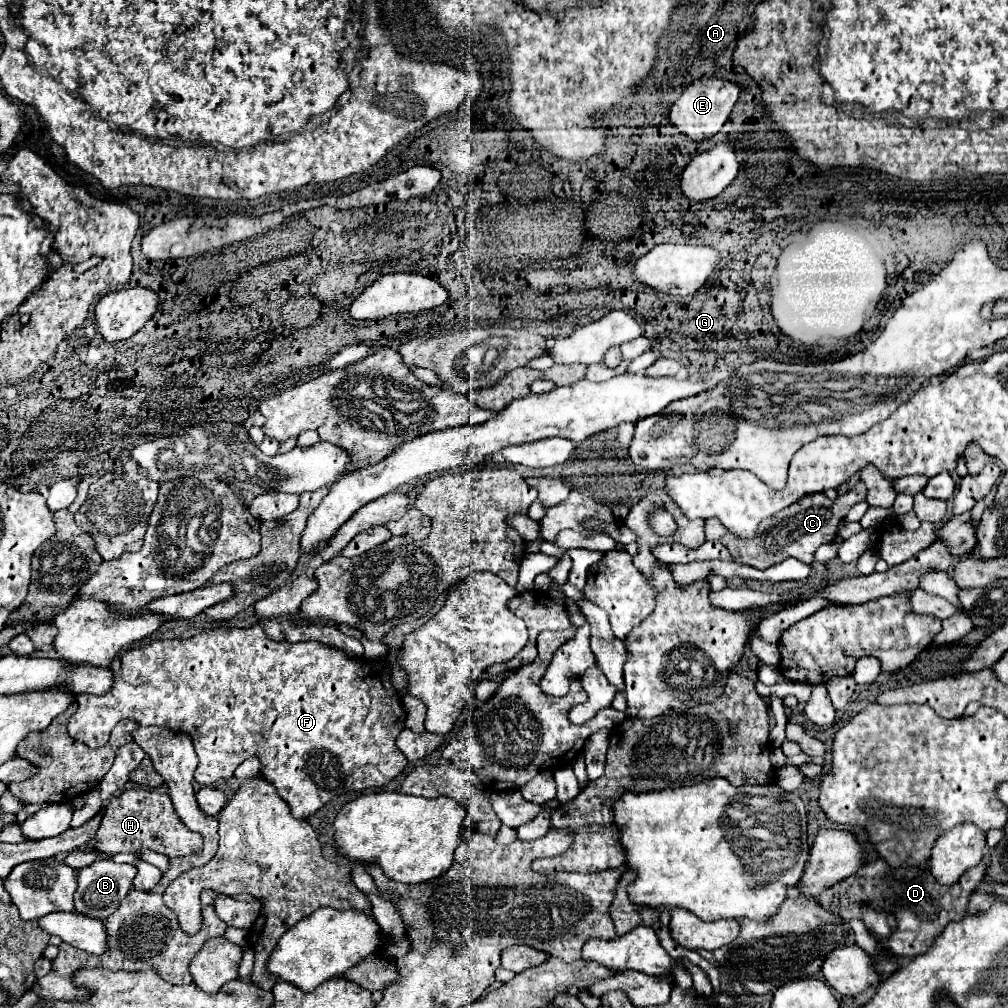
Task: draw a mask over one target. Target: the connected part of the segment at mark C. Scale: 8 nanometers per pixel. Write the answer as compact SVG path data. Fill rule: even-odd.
M860 480L852 490L848 490L846 494L838 496L836 500L830 500L826 498L824 494L812 494L812 496L804 496L802 500L798 500L796 504L784 508L782 512L778 512L776 516L764 520L760 524L760 532L756 532L756 536L752 540L740 540L736 536L732 536L722 524L720 520L716 518L710 518L706 520L706 540L716 540L716 542L722 542L732 558L738 562L738 564L748 564L748 566L754 566L754 568L768 568L768 566L774 566L790 556L794 556L796 560L800 562L806 562L810 564L814 560L814 552L820 544L826 544L830 540L836 538L836 532L838 532L838 526L840 522L844 520L844 516L848 514L848 510L860 502L860 500L866 500L866 484Z

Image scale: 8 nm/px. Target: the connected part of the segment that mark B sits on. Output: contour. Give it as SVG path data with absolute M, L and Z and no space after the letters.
M96 860L88 868L82 868L78 872L78 890L74 894L76 912L90 916L90 918L100 918L100 920L108 918L130 892L134 876L136 876L136 866L116 864L116 862L108 862L108 860Z

